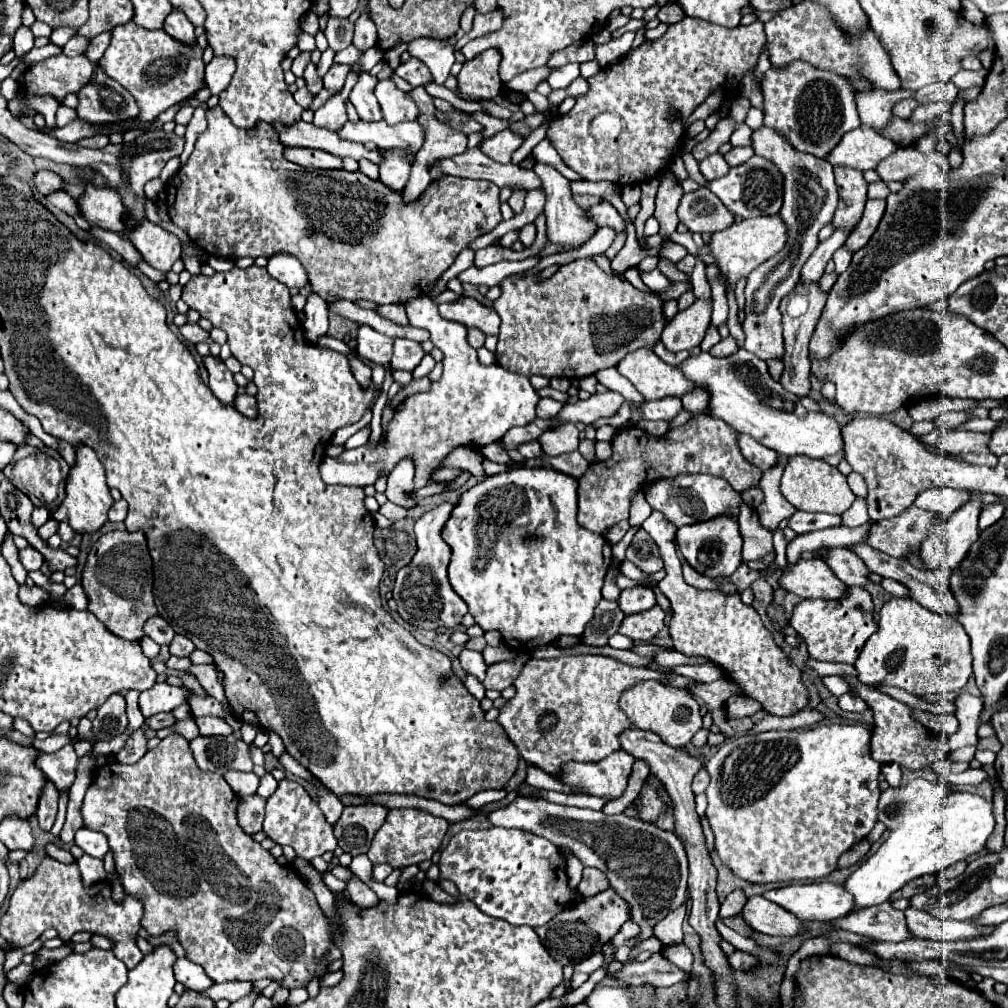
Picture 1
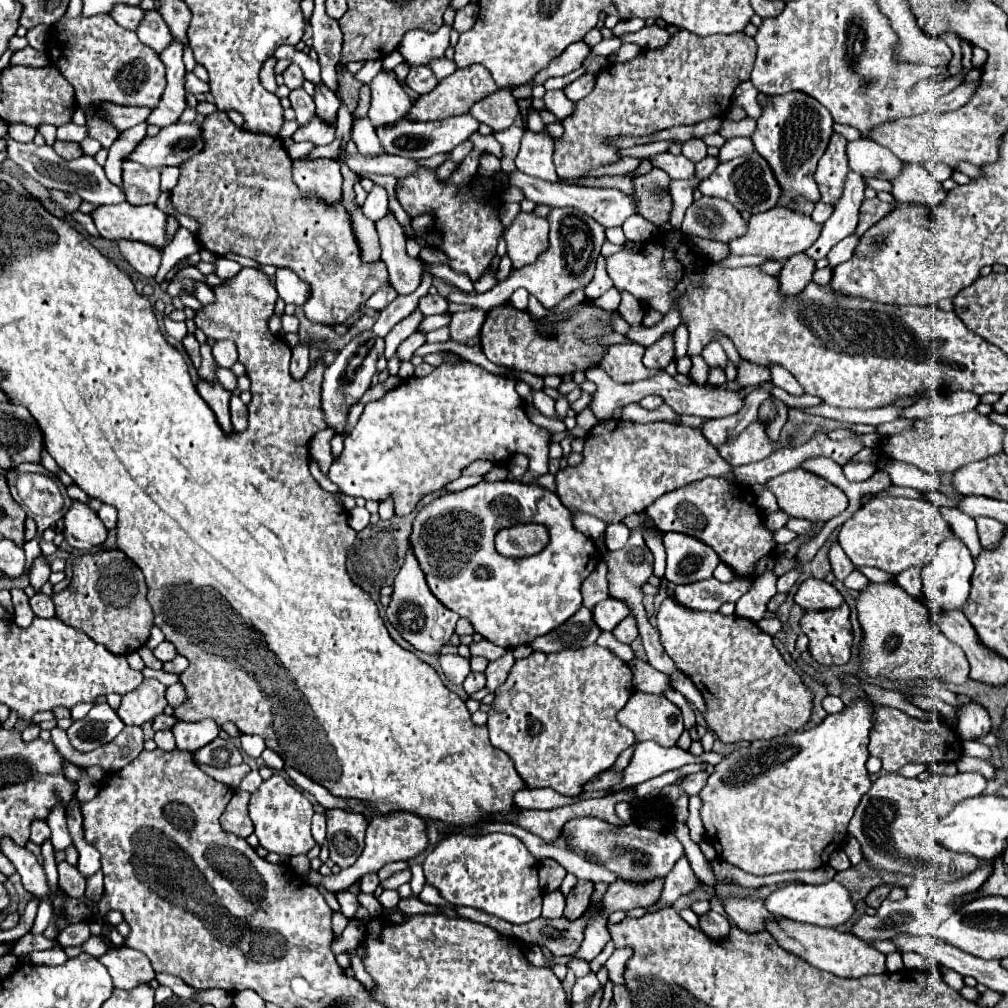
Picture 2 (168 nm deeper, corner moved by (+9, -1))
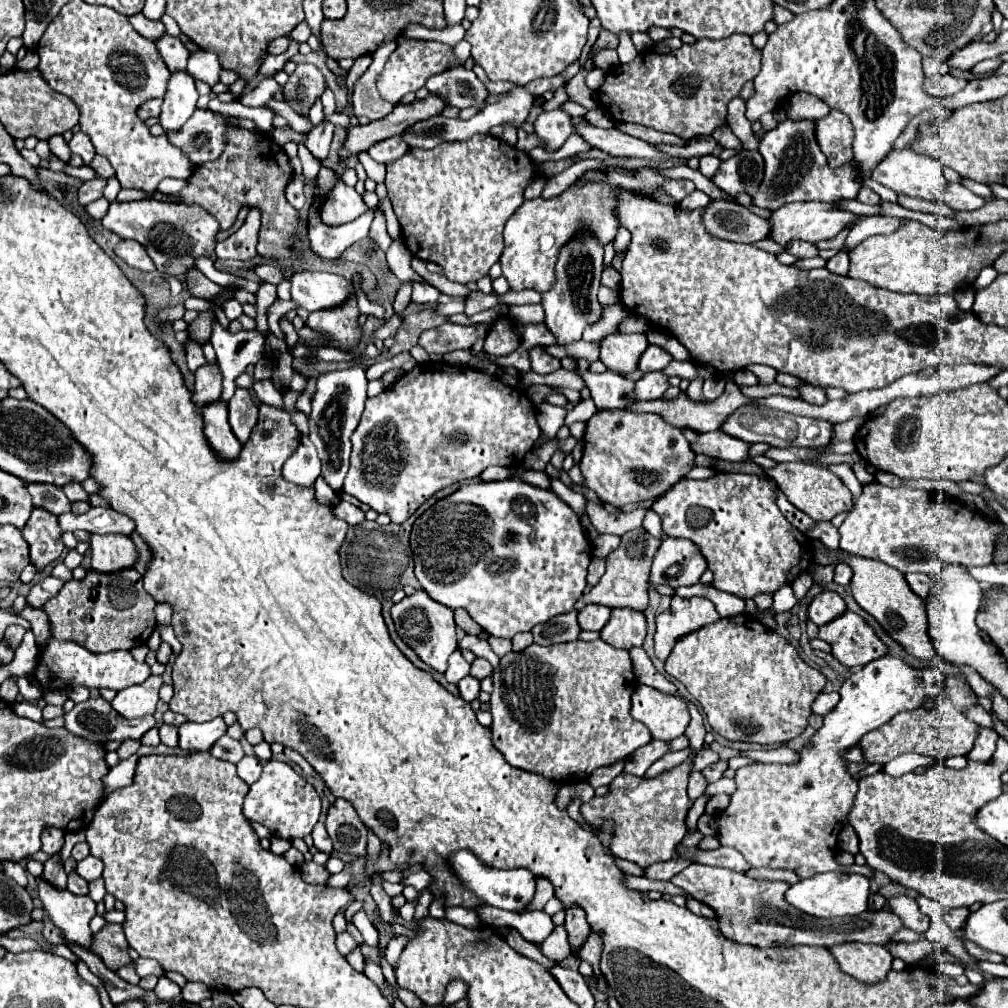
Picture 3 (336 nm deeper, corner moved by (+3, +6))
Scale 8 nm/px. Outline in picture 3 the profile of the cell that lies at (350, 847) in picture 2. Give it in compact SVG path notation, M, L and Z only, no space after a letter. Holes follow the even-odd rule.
M338 798L330 806L326 816L326 830L330 840L334 842L336 852L350 852L356 856L366 854L368 828L362 824L354 806L348 800Z

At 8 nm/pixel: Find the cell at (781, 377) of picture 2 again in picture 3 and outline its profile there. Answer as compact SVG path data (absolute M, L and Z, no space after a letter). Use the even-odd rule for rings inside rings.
M804 384L800 388L800 394L802 394L802 400L806 400L808 404L826 404L828 402L826 392L818 386L812 386L812 384Z

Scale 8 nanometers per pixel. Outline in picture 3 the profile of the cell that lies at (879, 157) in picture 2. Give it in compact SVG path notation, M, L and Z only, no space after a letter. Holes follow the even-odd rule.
M896 150L890 152L872 172L872 180L878 184L894 190L896 194L912 196L912 198L922 198L922 200L932 200L932 202L944 202L944 188L946 188L946 178L942 174L942 164L930 156L916 154L914 150Z

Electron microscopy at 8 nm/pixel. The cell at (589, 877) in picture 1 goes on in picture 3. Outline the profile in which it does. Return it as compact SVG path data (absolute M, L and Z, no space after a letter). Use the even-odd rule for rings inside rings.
M568 908L566 912L566 922L564 928L568 932L568 944L572 944L572 954L578 956L578 950L582 948L584 940L590 934L590 926L586 922L586 914L582 908Z

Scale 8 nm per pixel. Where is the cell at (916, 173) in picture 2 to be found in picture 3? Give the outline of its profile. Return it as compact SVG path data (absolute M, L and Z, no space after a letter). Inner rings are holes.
M948 184L946 188L946 204L954 210L978 210L986 204L984 198L976 196L962 184Z

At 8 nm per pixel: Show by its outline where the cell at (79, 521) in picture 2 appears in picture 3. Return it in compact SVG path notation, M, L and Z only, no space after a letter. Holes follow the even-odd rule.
M92 534L92 568L100 574L112 574L124 568L134 568L138 554L128 536L122 534Z

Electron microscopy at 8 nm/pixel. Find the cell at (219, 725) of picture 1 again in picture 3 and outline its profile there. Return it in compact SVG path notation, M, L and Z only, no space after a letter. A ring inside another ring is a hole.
M222 718L210 722L186 722L180 726L180 748L182 750L210 750L220 736L224 736L228 726Z

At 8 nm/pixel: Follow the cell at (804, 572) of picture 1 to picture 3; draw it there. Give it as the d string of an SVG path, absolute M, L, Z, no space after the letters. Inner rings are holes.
M820 592L808 606L808 618L820 628L846 612L844 600L836 592Z

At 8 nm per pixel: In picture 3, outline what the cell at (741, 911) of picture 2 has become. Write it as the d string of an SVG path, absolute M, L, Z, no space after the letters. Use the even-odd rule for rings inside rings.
M690 864L688 868L684 868L682 872L678 872L672 880L674 886L682 888L686 894L690 894L694 900L710 906L716 912L716 920L720 924L720 932L724 938L736 942L736 944L748 944L754 948L772 948L772 946L824 946L824 948L832 948L836 944L844 944L844 942L862 942L862 944L884 944L896 930L904 928L900 918L894 912L862 912L858 916L844 916L840 920L820 920L814 916L808 916L796 908L792 908L786 900L784 894L790 888L790 884L786 882L776 882L776 880L754 880L748 878L746 874L728 870L728 868L712 868L712 866L704 866L704 864Z

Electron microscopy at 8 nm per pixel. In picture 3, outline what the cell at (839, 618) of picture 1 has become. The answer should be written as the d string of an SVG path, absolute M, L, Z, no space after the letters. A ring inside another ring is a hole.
M844 612L820 628L820 638L832 646L834 658L844 666L864 666L888 654L886 644L854 612Z

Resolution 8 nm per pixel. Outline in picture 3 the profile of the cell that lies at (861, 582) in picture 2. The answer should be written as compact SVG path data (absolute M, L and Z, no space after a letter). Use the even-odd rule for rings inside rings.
M836 564L836 568L834 568L834 582L840 584L840 586L846 586L846 584L850 582L850 578L852 578L850 566L846 566L846 564Z

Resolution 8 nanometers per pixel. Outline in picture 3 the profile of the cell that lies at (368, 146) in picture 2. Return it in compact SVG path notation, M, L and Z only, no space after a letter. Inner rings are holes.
M388 138L382 140L380 144L374 144L368 154L382 164L390 164L392 160L398 160L400 156L404 156L404 152L408 152L408 144L404 144L404 140L400 138Z

